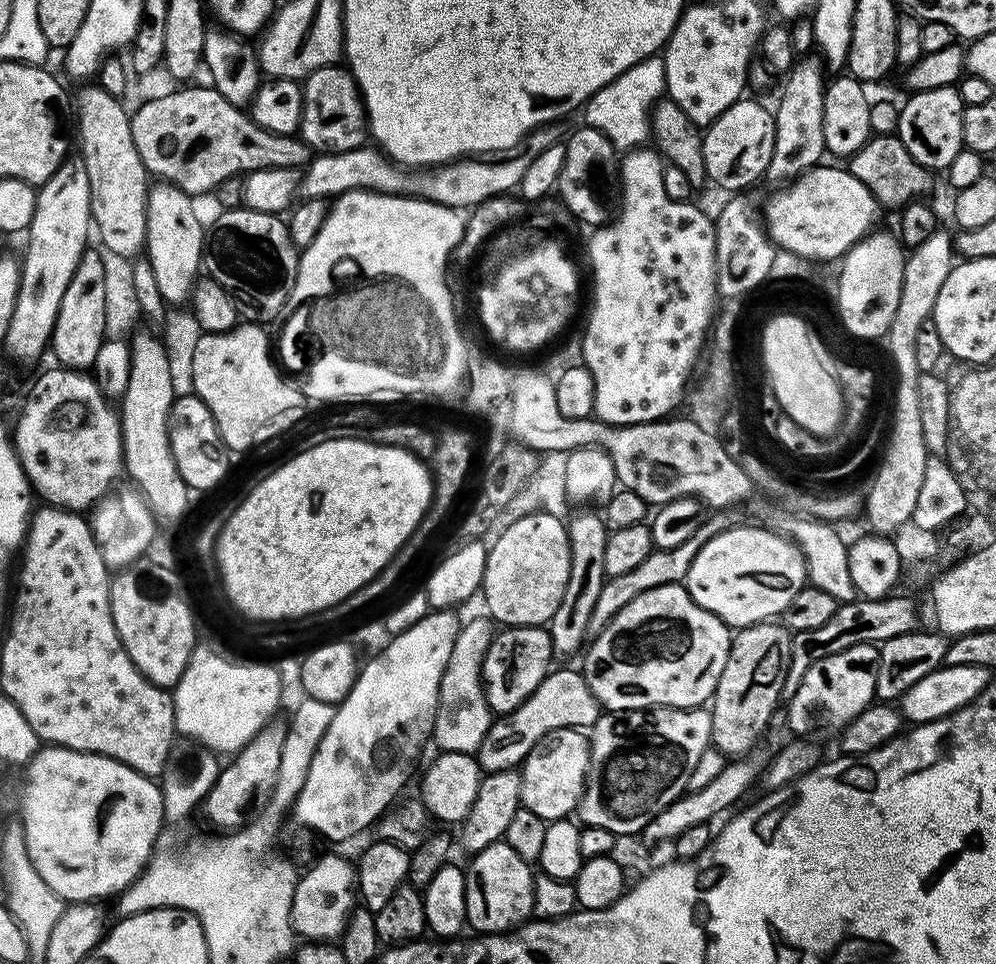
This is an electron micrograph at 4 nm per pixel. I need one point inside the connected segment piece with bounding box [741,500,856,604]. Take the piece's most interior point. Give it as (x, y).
(825, 553)

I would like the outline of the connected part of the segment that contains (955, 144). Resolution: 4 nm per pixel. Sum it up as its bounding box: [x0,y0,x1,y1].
[895,87,966,169]

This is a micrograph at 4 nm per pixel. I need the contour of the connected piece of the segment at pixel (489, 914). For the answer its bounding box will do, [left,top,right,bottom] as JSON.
[464,842,534,934]

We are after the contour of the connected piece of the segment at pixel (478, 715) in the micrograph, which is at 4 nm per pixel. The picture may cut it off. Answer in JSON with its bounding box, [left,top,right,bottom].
[432,619,494,754]

